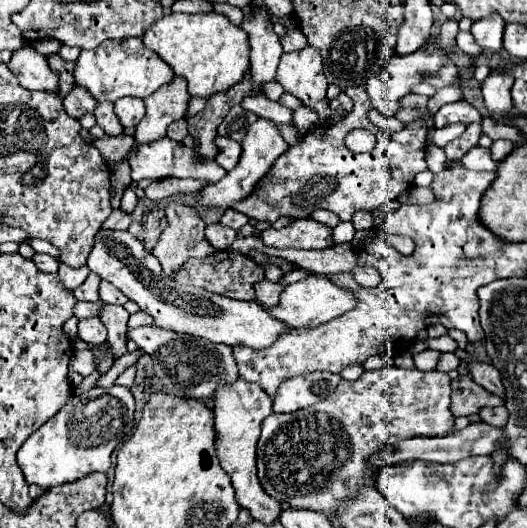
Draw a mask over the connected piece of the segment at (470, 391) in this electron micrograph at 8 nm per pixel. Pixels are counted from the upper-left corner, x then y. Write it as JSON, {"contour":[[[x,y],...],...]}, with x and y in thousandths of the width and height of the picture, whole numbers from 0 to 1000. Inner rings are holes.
{"contour":[[[880,708],[865,720],[858,720],[858,765],[854,780],[861,792],[869,788],[896,788],[907,784],[918,769],[953,769],[956,758],[941,754],[937,746],[926,746],[915,731],[903,731],[892,708]]]}

